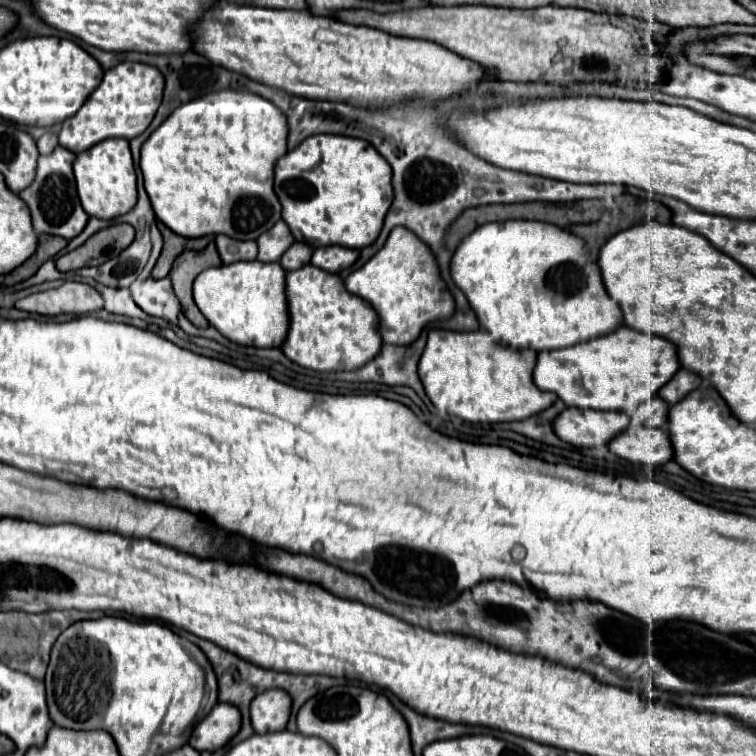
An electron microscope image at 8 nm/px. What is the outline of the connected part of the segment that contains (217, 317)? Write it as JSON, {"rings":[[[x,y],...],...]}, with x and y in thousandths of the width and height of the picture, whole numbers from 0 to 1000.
{"rings":[[[310,347],[275,354],[257,370],[257,397],[272,423],[302,450],[336,460],[370,460],[378,450],[378,357],[365,349]]]}

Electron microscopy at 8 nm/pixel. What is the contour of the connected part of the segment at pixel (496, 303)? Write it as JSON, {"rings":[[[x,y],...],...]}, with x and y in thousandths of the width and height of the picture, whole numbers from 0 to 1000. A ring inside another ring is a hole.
{"rings":[[[669,291],[640,296],[611,317],[598,339],[598,368],[616,389],[638,434],[659,442],[677,460],[717,466],[807,442],[823,429],[820,405],[802,389],[796,368],[783,362],[780,349],[770,315],[722,294]]]}

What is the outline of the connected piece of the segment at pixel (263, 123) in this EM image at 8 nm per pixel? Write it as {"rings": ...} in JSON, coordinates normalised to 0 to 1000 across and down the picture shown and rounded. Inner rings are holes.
{"rings":[[[291,119],[278,130],[254,132],[230,146],[188,190],[185,225],[209,291],[243,315],[299,310],[315,317],[339,317],[370,291],[370,267],[362,257],[362,220],[378,204],[378,153],[352,130],[333,122]]]}

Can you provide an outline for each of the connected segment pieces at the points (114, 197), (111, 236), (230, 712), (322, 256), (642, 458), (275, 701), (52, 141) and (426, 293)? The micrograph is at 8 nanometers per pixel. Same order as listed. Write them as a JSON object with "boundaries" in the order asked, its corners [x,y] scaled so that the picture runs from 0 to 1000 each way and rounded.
{"boundaries":[[[[146,183],[103,204],[98,214],[98,233],[101,233],[103,262],[116,286],[124,286],[132,291],[148,291],[153,286],[172,280],[180,270],[180,262],[183,262],[180,259],[180,228],[175,220],[175,204],[172,204],[169,185]]],[[[151,296],[122,315],[116,315],[106,328],[85,336],[74,344],[74,354],[79,360],[106,357],[111,352],[132,352],[135,347],[153,341],[164,328],[169,328],[177,317],[177,302],[172,296]]],[[[286,931],[280,942],[257,963],[251,987],[259,992],[283,995],[294,989],[307,974],[315,971],[320,958],[320,944],[312,934],[304,931]]],[[[429,325],[429,328],[415,331],[413,349],[431,360],[450,360],[450,357],[463,354],[474,339],[476,339],[476,331],[468,331],[468,328]]],[[[833,563],[807,585],[807,595],[831,608],[847,614],[881,614],[892,606],[886,574],[881,566]]],[[[354,913],[341,918],[331,931],[331,950],[333,960],[341,971],[368,968],[376,966],[384,950],[386,923],[376,913]]],[[[58,177],[50,185],[50,198],[53,204],[69,204],[69,198],[77,193],[77,180],[74,177]]],[[[526,299],[516,307],[508,328],[479,354],[458,368],[458,381],[495,405],[503,418],[508,455],[537,458],[548,452],[566,426],[587,423],[601,415],[601,392],[582,365],[577,339],[545,304]]]]}

